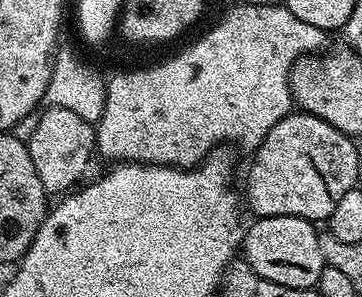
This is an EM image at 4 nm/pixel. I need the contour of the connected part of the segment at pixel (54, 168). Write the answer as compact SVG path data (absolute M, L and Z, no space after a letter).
M48 107L40 113L34 132L26 146L31 152L32 164L39 173L40 183L46 193L66 193L72 189L86 170L96 149L96 127L72 110L63 107Z

